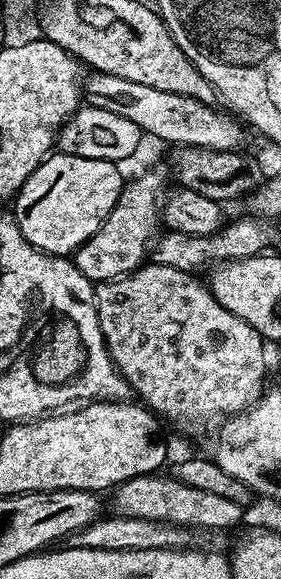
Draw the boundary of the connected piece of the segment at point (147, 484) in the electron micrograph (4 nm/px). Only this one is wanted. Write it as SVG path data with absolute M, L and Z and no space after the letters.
M154 472L135 476L121 483L112 491L113 514L133 516L139 520L159 520L170 522L176 526L188 526L202 532L208 530L229 530L242 521L242 503L227 500L227 496L215 496L212 492L202 492L199 488L191 488L191 484L183 484L178 478L166 476L160 478Z

